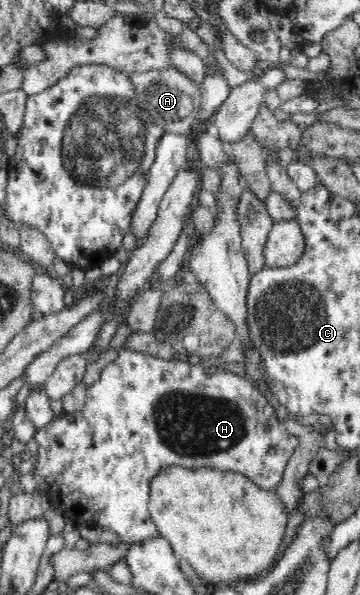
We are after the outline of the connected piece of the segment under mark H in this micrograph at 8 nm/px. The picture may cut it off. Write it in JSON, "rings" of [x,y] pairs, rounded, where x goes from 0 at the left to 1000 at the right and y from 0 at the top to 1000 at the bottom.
{"rings":[[[339,587],[333,597],[328,597],[328,603],[311,613],[297,613],[283,622],[283,630],[278,630],[272,640],[261,642],[261,647],[242,650],[239,681],[225,684],[233,697],[211,697],[206,694],[206,704],[211,704],[206,711],[189,711],[189,708],[167,711],[172,699],[156,699],[156,721],[161,724],[150,721],[150,711],[128,714],[122,719],[100,721],[103,726],[97,728],[94,739],[106,746],[106,761],[100,765],[100,778],[92,785],[100,790],[100,798],[89,798],[89,795],[58,798],[56,817],[72,822],[72,829],[83,829],[83,825],[97,827],[94,822],[117,822],[117,827],[128,825],[133,829],[131,834],[139,837],[139,845],[167,849],[172,862],[183,869],[200,869],[217,881],[278,882],[278,887],[328,897],[336,909],[356,914],[400,911],[408,906],[444,901],[442,889],[417,871],[417,861],[411,861],[414,822],[419,805],[450,787],[467,785],[467,782],[489,780],[519,787],[578,785],[600,787],[603,790],[661,793],[689,800],[717,818],[767,824],[783,808],[800,773],[811,768],[817,758],[822,758],[833,739],[792,724],[778,704],[767,699],[761,684],[733,669],[722,654],[703,647],[703,642],[628,620],[600,622],[606,622],[606,627],[594,627],[589,634],[572,634],[572,620],[561,613],[528,613],[528,608],[503,598],[464,605],[361,587]]]}

